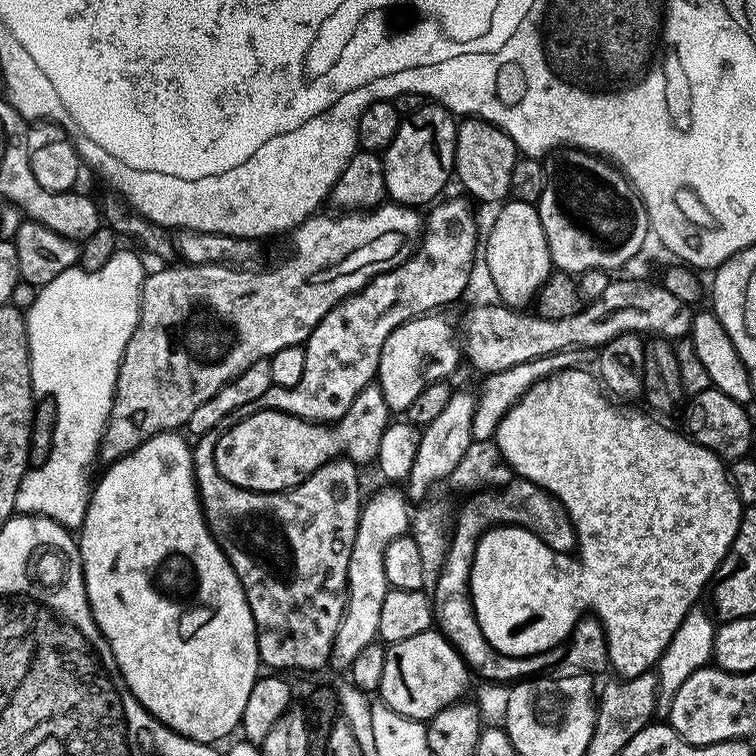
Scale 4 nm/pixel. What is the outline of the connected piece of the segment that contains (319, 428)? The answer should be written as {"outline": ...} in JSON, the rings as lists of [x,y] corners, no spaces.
{"outline":[[[372,408],[356,420],[352,412],[346,410],[346,414],[336,423],[312,423],[311,420],[303,420],[300,424],[296,422],[296,416],[282,412],[279,409],[252,410],[247,413],[248,422],[242,426],[237,426],[230,434],[221,431],[217,435],[216,449],[212,456],[216,459],[216,468],[220,471],[220,476],[225,485],[234,488],[249,488],[252,492],[278,492],[292,489],[303,482],[307,476],[312,476],[316,470],[326,463],[339,461],[344,458],[344,450],[351,450],[352,456],[358,458],[364,464],[368,464],[377,459],[380,454],[380,442],[385,439],[386,429],[390,422],[384,416],[376,416]]]}

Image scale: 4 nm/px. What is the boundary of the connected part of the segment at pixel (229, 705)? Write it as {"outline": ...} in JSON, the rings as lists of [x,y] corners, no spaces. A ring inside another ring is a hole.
{"outline":[[[175,431],[159,432],[142,441],[128,456],[113,461],[103,469],[104,477],[95,481],[88,497],[88,509],[84,515],[84,523],[78,529],[78,559],[84,582],[84,592],[88,595],[88,611],[96,624],[96,631],[108,643],[112,656],[116,659],[116,668],[124,679],[127,691],[142,707],[159,721],[165,728],[177,736],[187,740],[197,740],[199,744],[215,745],[216,740],[237,731],[242,720],[241,704],[246,696],[246,684],[240,681],[240,675],[248,668],[251,660],[257,659],[254,639],[252,611],[248,600],[244,597],[244,587],[234,574],[230,562],[218,545],[212,533],[208,531],[206,517],[198,499],[198,488],[192,481],[192,456],[188,453],[188,444]]]}

